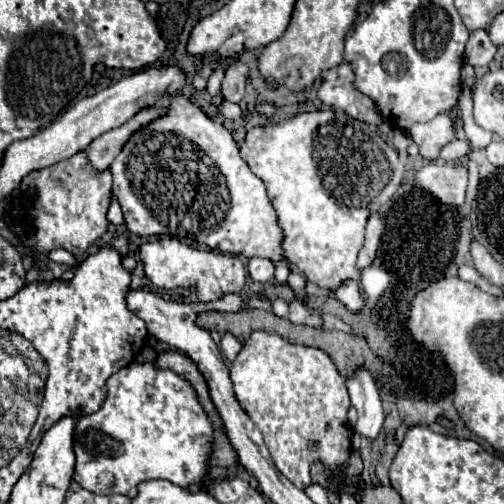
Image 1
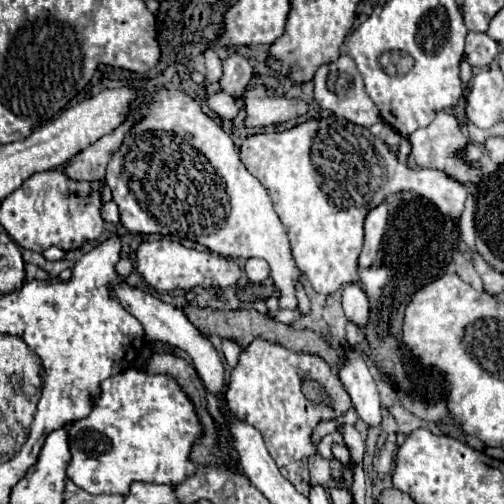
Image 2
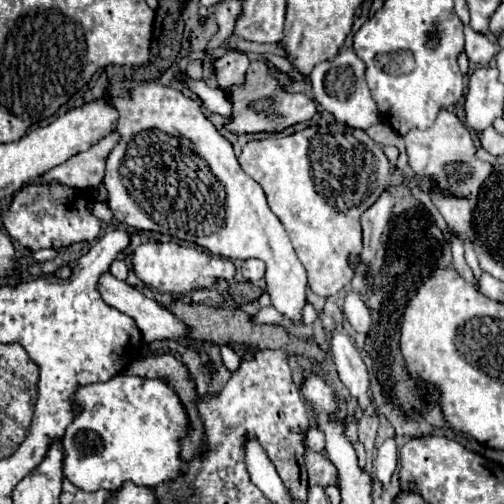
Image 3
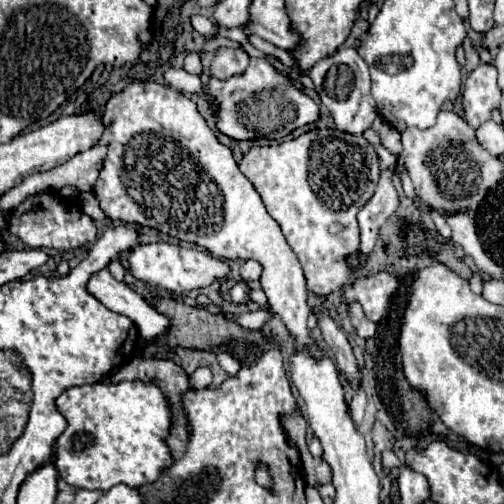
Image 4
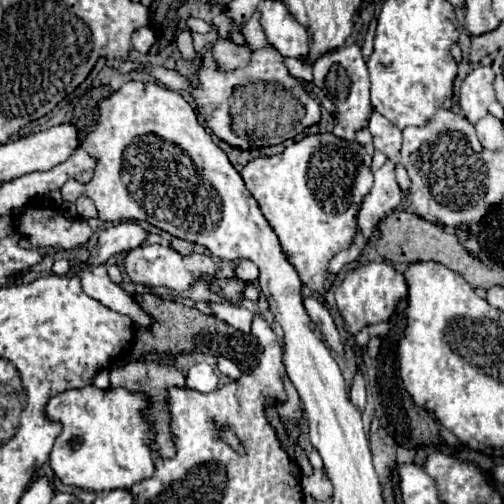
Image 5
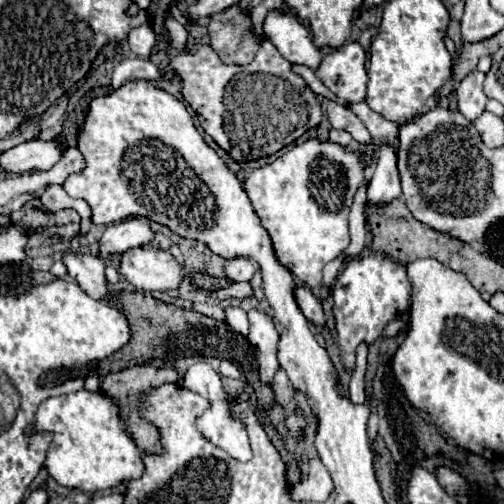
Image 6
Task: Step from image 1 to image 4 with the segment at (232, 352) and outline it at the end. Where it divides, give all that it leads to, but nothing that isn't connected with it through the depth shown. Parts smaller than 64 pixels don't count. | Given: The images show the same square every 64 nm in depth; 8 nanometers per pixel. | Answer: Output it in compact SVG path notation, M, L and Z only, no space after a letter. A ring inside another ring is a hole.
M218 354L218 364L220 364L220 368L224 370L224 372L228 372L230 376L236 376L236 372L240 370L240 364L230 356L230 354Z

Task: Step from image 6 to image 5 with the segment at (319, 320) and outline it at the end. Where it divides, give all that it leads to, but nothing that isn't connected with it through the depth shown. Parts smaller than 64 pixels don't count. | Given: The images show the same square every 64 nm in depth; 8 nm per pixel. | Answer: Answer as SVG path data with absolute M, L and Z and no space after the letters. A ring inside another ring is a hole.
M304 296L304 308L306 308L310 320L312 320L312 322L322 330L322 334L326 336L326 342L328 342L338 354L342 354L342 352L344 352L344 344L342 344L342 340L340 340L340 332L338 332L338 328L336 328L336 324L334 324L330 312L326 310L326 306L324 306L322 302L318 302L316 298L312 298L312 296Z

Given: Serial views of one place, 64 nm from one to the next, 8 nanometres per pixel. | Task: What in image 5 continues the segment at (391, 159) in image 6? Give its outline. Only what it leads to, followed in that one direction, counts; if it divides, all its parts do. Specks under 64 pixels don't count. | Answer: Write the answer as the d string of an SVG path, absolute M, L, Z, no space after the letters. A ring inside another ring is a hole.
M386 160L380 170L374 172L374 186L370 194L364 198L362 208L358 212L358 226L366 238L376 230L378 220L390 214L396 206L400 206L402 190L396 182L396 164Z

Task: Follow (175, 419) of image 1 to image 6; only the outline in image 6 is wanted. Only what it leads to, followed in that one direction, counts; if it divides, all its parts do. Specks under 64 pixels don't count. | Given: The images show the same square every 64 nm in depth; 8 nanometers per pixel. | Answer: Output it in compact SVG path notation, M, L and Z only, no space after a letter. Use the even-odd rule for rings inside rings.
M74 392L44 400L34 416L30 432L50 432L52 442L46 452L44 466L48 474L66 488L92 494L118 484L126 484L144 472L140 450L124 432L118 408L102 392Z

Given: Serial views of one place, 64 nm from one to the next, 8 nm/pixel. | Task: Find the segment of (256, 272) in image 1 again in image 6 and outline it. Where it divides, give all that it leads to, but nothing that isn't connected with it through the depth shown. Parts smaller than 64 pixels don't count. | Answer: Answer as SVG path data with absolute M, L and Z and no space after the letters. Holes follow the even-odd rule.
M232 258L226 262L224 272L234 282L248 282L256 270L248 258Z

